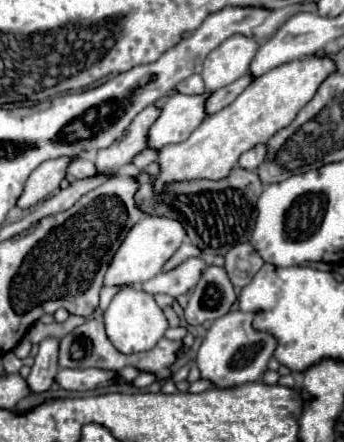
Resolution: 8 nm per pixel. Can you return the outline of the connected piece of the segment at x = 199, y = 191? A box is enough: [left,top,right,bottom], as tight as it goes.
[134,167,262,255]

